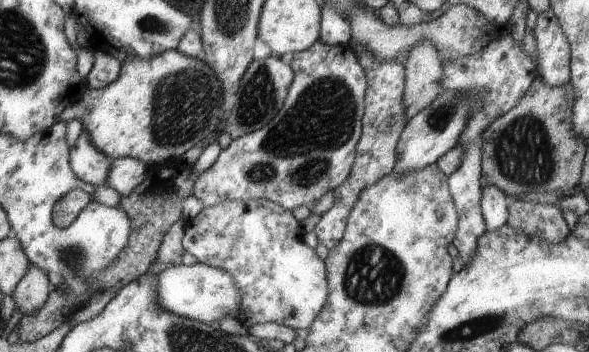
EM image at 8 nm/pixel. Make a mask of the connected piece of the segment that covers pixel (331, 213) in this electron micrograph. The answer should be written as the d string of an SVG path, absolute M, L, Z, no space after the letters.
M349 43L356 52L360 65L366 72L366 107L362 116L362 133L356 144L356 157L348 177L336 189L333 189L334 204L324 212L315 225L314 232L318 242L332 249L342 239L346 229L347 217L355 206L359 193L367 186L377 182L394 170L397 164L397 145L406 125L403 95L406 76L405 66L401 63L381 61L368 53L363 47Z

